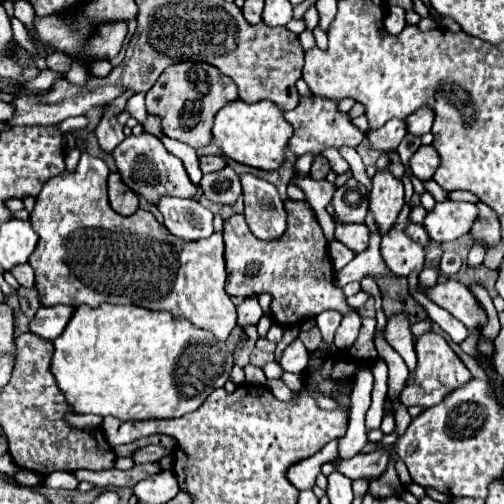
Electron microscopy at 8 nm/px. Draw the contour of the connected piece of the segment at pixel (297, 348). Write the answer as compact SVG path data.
M299 339L295 343L291 343L283 351L283 355L279 359L279 365L281 365L283 371L289 371L289 373L303 373L309 365L309 353L307 353L305 345Z

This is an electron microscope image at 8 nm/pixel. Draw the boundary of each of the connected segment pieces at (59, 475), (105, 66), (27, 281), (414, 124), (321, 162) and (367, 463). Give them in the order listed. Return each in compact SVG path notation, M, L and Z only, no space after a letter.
M56 471L51 475L45 477L44 485L49 488L55 489L70 489L74 490L77 488L79 481L76 479L74 474L67 473L64 471Z
M93 61L90 65L90 73L96 77L106 77L112 70L109 61Z
M21 265L21 267L15 267L13 271L13 277L19 281L21 287L35 287L35 273L29 265Z
M421 107L417 109L413 115L409 115L405 119L407 127L409 127L409 133L413 135L425 135L431 131L431 125L433 125L433 111L429 107Z
M317 155L317 157L315 157L315 161L313 161L313 165L311 165L309 175L311 175L313 179L325 179L329 171L331 171L329 161L327 161L323 155Z
M375 451L369 455L355 455L351 459L341 459L335 463L325 463L323 475L328 476L331 471L341 471L349 479L377 479L389 461L387 451Z

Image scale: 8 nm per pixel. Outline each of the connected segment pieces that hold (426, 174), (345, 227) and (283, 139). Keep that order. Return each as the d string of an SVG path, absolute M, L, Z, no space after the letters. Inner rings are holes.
M421 145L417 149L417 153L411 157L411 169L413 169L413 175L419 179L419 181L429 181L433 179L437 167L441 165L441 157L439 153L433 149L433 145Z
M337 219L335 221L335 239L345 243L351 251L361 253L367 249L367 241L369 241L369 229L365 225L357 225L357 223L341 223Z
M273 101L227 103L215 115L215 125L213 125L213 139L217 141L225 157L263 171L275 171L281 167L291 133L293 127L285 121L283 111Z

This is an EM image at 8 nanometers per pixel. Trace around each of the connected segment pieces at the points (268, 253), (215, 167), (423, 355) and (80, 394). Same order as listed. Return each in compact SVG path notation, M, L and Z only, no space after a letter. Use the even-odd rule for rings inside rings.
M285 201L285 207L291 207L291 225L285 235L277 239L277 243L261 243L255 235L249 235L243 215L233 215L225 221L225 291L233 297L271 293L271 311L283 327L293 327L327 309L347 315L351 307L345 303L343 291L333 285L333 265L327 255L327 239L321 225L313 217L307 203Z
M223 155L201 157L199 163L201 163L201 171L203 171L203 173L215 173L215 171L221 171L223 167L227 167L227 161L225 161Z
M429 331L429 333L423 333L417 341L415 341L415 353L417 353L417 367L413 373L409 373L407 377L407 383L399 395L399 401L401 405L405 407L413 407L413 405L419 405L423 409L429 409L437 403L443 401L443 397L453 391L453 387L459 387L461 383L467 383L471 379L471 373L469 369L463 365L463 361L455 355L455 351L449 347L449 343Z
M99 305L99 307L77 307L73 317L69 321L65 331L53 341L55 345L55 353L53 353L53 363L51 363L51 371L57 379L57 385L61 385L61 391L65 393L67 403L77 411L77 413L93 413L93 415L113 415L117 419L125 419L125 421L141 421L141 419L174 419L183 417L185 413L191 413L195 409L199 409L203 405L203 401L209 397L211 391L215 391L217 387L223 387L229 379L231 367L233 367L233 353L227 349L225 341L217 341L215 335L211 331L205 329L197 329L189 319L179 319L173 317L169 311L149 311L143 307L135 307L135 305Z

